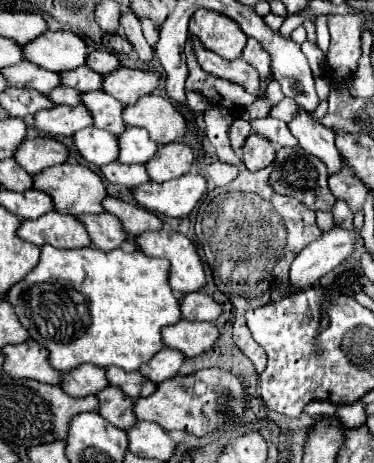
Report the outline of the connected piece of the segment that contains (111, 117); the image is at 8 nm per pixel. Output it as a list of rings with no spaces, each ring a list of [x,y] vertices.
[[[100,90],[86,92],[80,98],[82,98],[82,104],[86,106],[86,110],[92,114],[96,128],[108,130],[110,134],[124,132],[124,128],[126,128],[126,124],[122,120],[124,104],[120,104],[118,100],[114,100],[112,96],[104,94]]]

